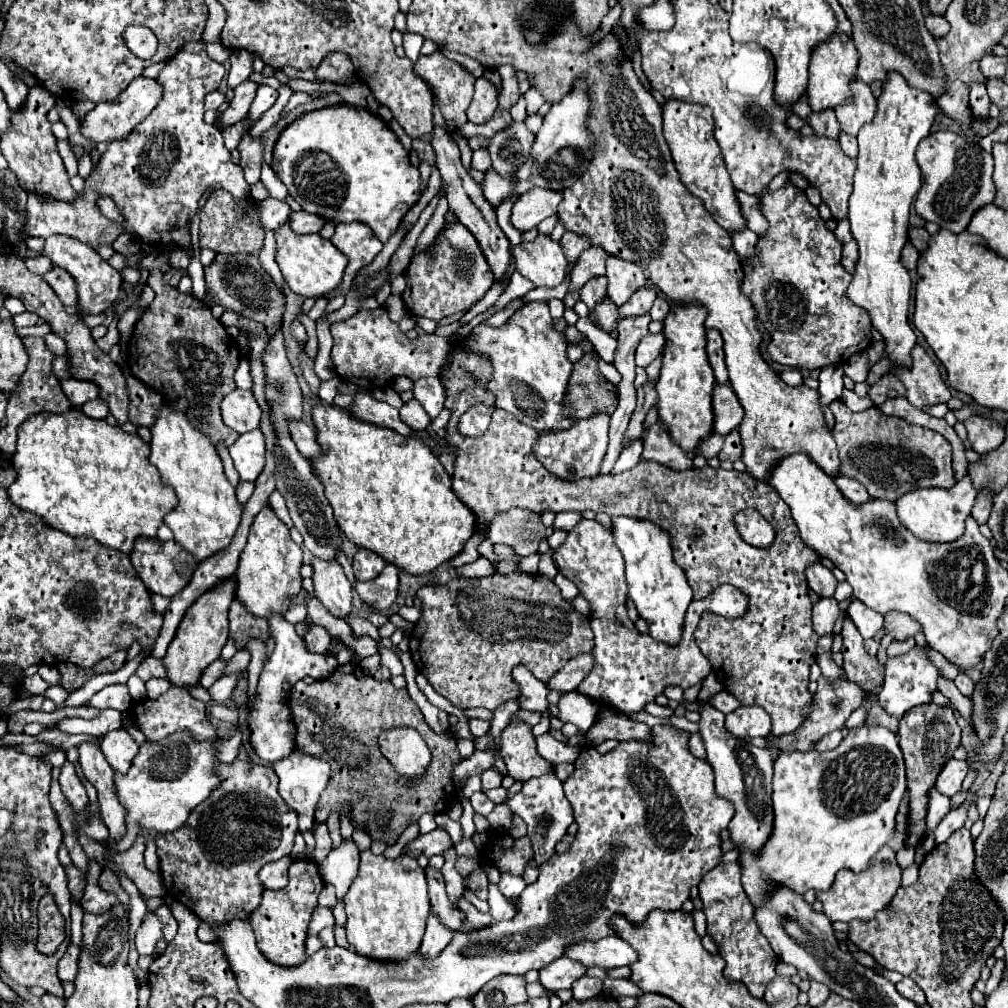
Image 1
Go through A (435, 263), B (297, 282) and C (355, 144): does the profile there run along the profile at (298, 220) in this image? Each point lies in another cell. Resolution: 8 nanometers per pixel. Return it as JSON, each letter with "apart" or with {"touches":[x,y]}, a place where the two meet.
{"A":"apart","B":{"touches":[300,233]},"C":{"touches":[315,214]}}

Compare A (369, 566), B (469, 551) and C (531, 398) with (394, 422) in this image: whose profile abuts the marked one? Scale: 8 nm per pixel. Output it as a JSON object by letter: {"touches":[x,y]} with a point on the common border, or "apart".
{"A":"apart","B":"apart","C":"apart"}

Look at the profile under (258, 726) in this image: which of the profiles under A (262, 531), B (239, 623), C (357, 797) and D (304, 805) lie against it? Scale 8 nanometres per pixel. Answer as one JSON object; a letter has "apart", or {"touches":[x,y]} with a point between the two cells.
{"A":{"touches":[275,615]},"B":{"touches":[269,627]},"C":{"touches":[291,712]},"D":{"touches":[285,756]}}

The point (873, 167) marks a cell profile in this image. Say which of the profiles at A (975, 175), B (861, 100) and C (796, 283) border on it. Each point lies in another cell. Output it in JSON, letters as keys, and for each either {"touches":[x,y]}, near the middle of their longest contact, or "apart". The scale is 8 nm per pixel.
{"A":{"touches":[919,166]},"B":{"touches":[872,120]},"C":{"touches":[856,304]}}

